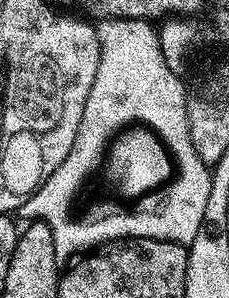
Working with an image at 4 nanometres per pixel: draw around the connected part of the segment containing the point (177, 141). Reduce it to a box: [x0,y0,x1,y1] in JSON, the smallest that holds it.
[19,22,211,262]

